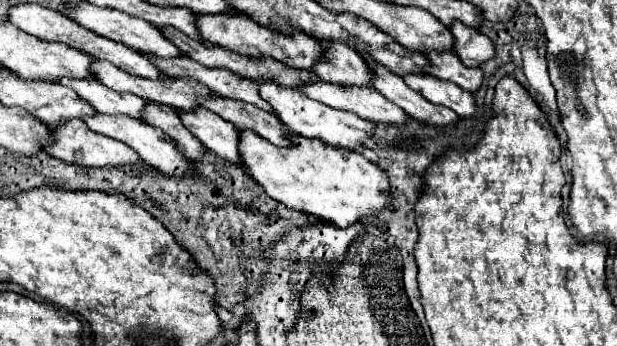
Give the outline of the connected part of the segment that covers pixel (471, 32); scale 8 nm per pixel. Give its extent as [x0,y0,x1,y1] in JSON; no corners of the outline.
[450,23,494,67]

